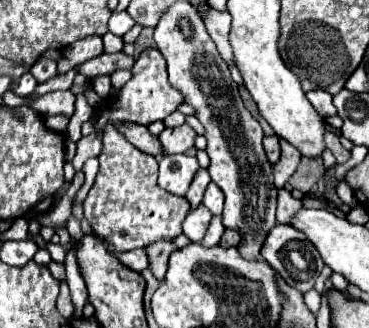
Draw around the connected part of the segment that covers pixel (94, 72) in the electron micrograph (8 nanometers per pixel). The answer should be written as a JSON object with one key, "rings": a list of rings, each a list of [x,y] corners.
{"rings":[[[119,52],[119,54],[101,54],[85,64],[81,64],[77,68],[79,74],[85,74],[87,78],[95,78],[99,74],[111,74],[115,70],[129,70],[131,66],[135,64],[135,58],[125,54],[125,52]]]}

